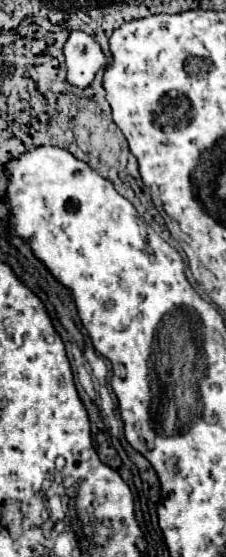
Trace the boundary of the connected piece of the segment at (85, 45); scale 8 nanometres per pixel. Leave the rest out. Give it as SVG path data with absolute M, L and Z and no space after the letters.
M72 31L66 45L66 79L70 85L86 89L92 85L98 69L108 65L106 55L102 53L100 45L82 31Z

